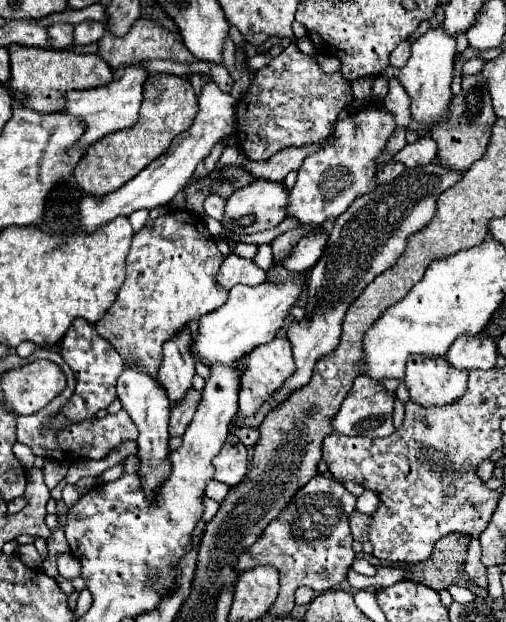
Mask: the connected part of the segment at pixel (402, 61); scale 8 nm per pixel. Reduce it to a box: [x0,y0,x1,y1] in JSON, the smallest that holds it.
[390,40,412,68]

